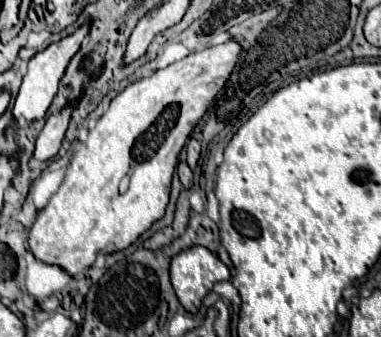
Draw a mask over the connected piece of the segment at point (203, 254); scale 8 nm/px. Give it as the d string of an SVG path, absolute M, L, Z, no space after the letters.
M190 247L172 259L170 279L182 307L196 313L204 295L212 291L214 283L228 281L230 271L206 247Z

